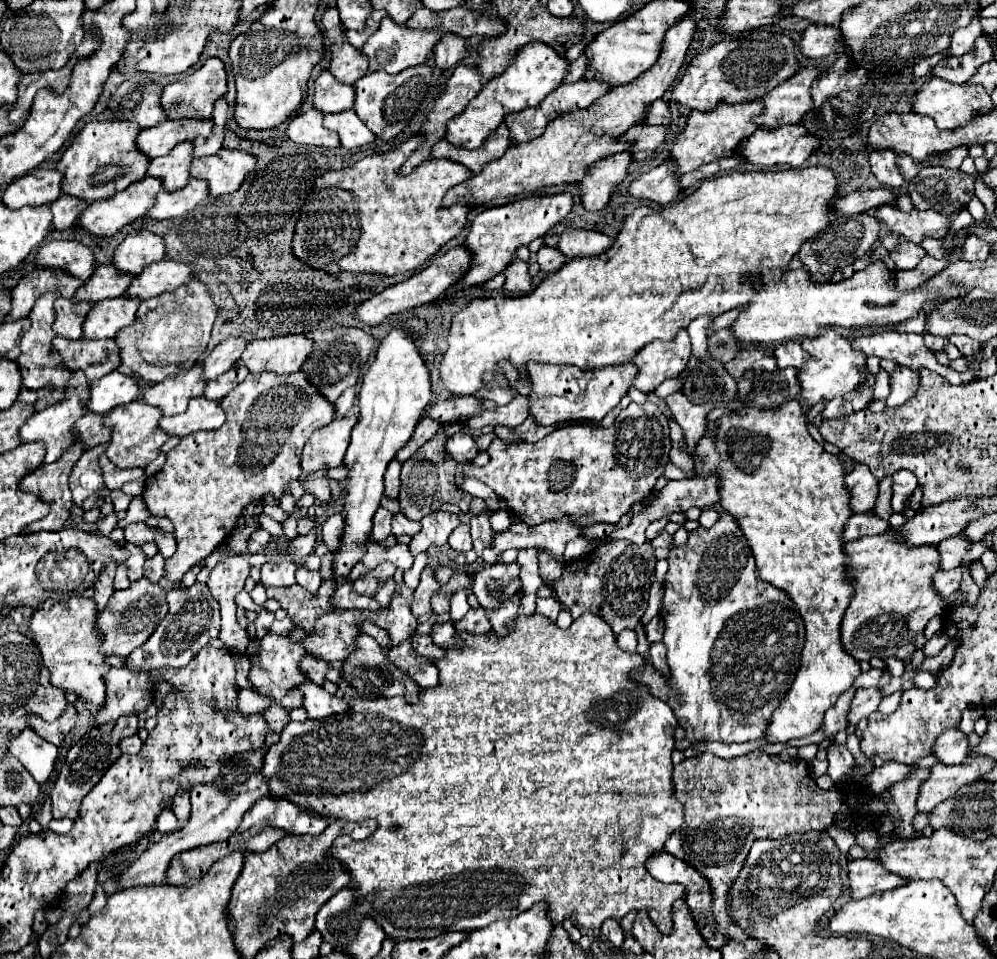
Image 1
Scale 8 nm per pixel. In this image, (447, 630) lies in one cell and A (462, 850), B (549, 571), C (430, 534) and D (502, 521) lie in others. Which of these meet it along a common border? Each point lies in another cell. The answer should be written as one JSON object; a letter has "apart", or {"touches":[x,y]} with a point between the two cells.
{"A":{"touches":[458,646]},"B":"apart","C":"apart","D":"apart"}

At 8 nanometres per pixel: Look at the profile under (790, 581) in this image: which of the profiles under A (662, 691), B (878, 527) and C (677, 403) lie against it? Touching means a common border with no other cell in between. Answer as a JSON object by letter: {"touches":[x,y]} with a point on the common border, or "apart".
{"A":{"touches":[788,596]},"B":{"touches":[844,528]},"C":{"touches":[697,444]}}

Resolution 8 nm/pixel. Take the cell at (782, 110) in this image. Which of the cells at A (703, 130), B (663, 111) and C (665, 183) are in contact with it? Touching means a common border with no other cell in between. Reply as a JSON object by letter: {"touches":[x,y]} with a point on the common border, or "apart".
{"A":{"touches":[757,115]},"B":"apart","C":"apart"}

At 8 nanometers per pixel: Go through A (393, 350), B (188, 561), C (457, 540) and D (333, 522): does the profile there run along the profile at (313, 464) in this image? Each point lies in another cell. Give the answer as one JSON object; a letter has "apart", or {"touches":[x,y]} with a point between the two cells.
{"A":{"touches":[349,439]},"B":{"touches":[306,442]},"C":"apart","D":"apart"}

